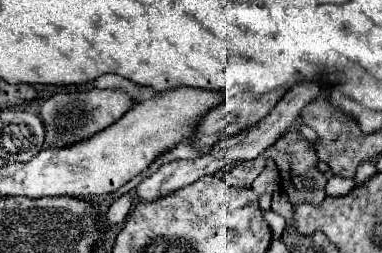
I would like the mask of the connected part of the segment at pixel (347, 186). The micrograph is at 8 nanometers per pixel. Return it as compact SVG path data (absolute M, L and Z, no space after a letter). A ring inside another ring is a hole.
M333 176L327 186L325 186L325 192L329 196L345 196L347 192L351 192L355 186L355 180L349 180L349 178L341 178L341 176Z

